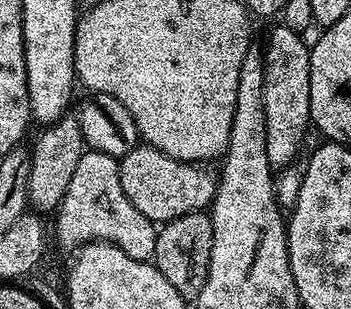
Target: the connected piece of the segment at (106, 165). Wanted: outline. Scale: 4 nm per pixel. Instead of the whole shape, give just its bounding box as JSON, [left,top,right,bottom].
[55,150,157,260]

